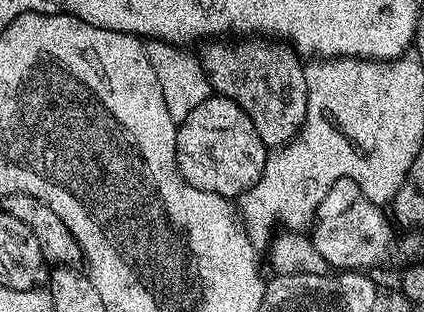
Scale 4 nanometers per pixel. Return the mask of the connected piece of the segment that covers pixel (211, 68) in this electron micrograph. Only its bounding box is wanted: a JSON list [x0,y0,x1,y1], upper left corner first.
[198,40,308,146]

